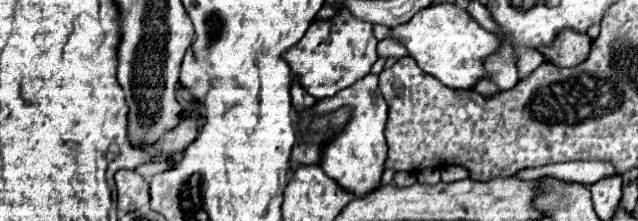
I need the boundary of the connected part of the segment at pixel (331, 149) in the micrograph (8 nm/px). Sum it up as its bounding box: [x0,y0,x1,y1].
[300,74,388,198]

